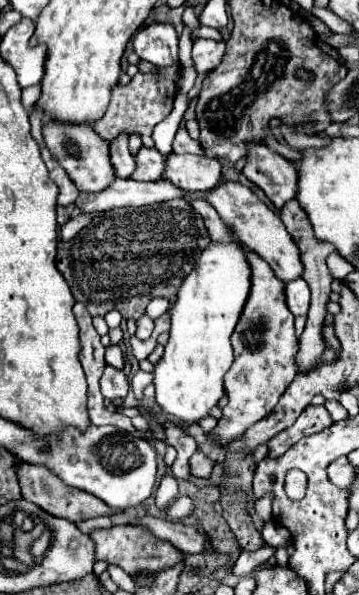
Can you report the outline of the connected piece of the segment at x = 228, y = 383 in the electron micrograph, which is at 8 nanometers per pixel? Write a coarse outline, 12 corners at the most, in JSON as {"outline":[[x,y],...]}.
{"outline":[[247,250],[251,296],[231,338],[223,450],[299,374],[285,284]]}

